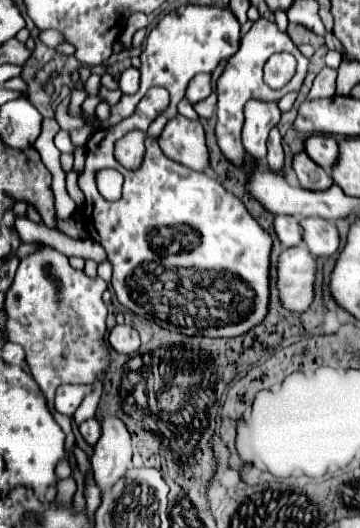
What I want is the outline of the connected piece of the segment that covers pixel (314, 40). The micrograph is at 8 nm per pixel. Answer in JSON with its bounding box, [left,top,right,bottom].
[288,23,324,47]

